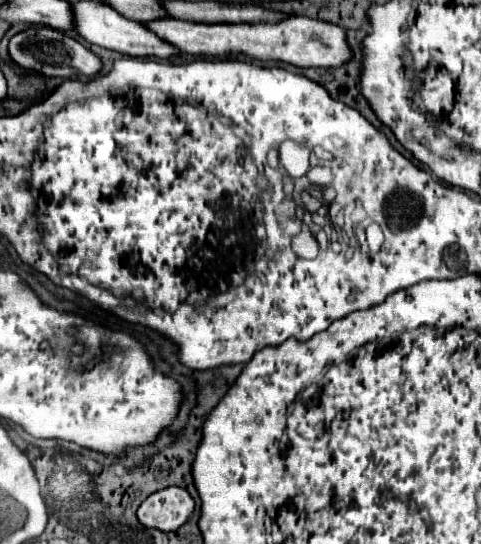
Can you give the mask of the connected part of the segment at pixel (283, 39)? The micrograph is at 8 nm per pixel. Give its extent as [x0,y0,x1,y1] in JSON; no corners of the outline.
[145,16,351,68]

